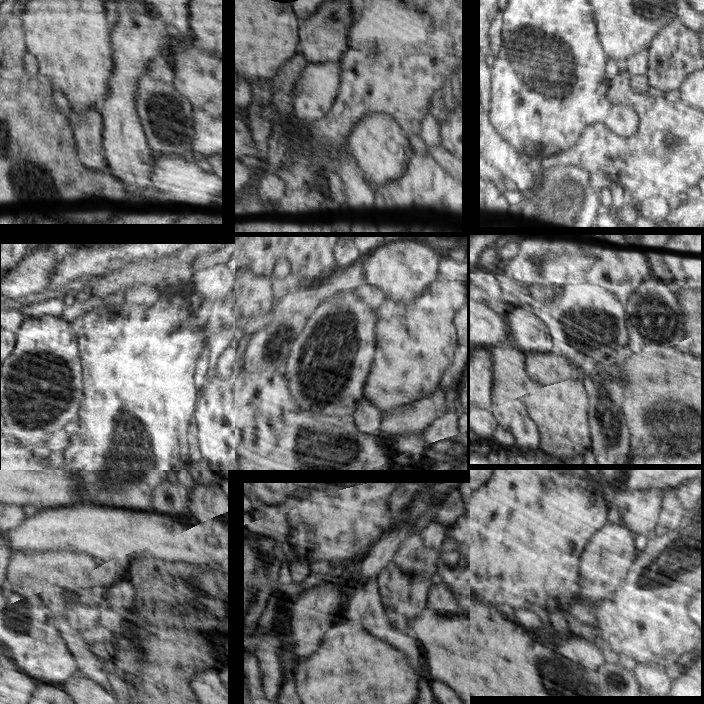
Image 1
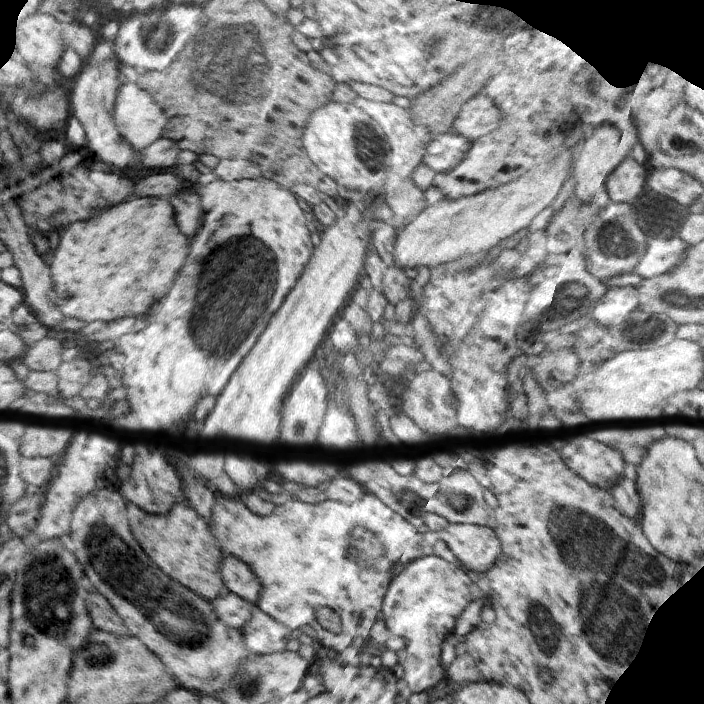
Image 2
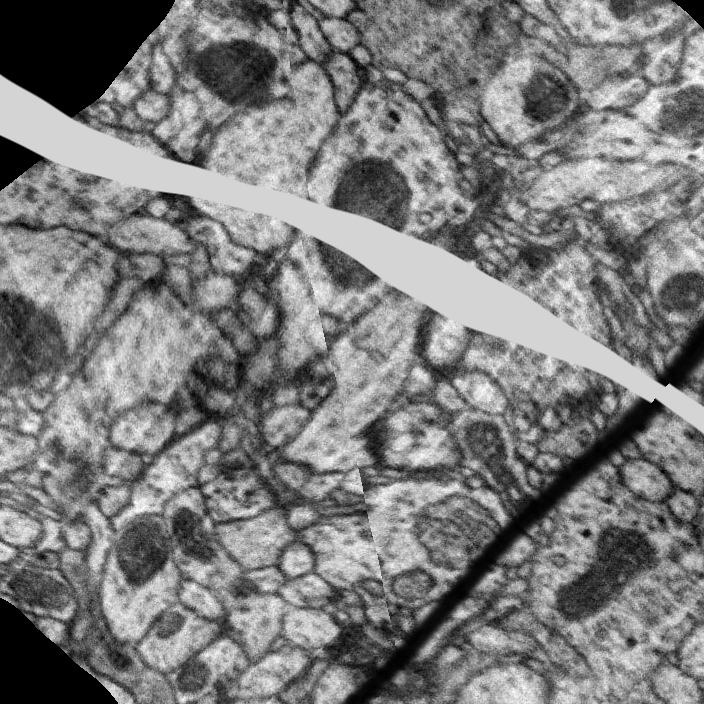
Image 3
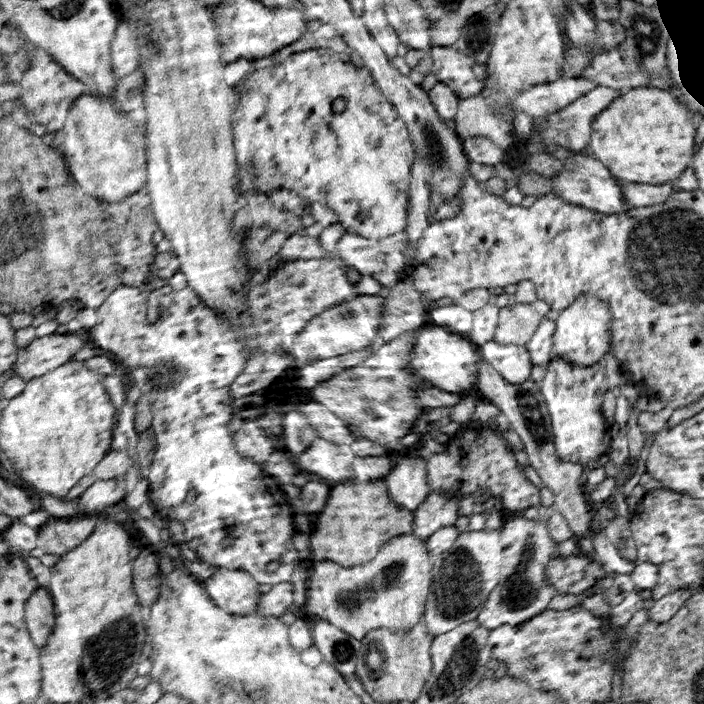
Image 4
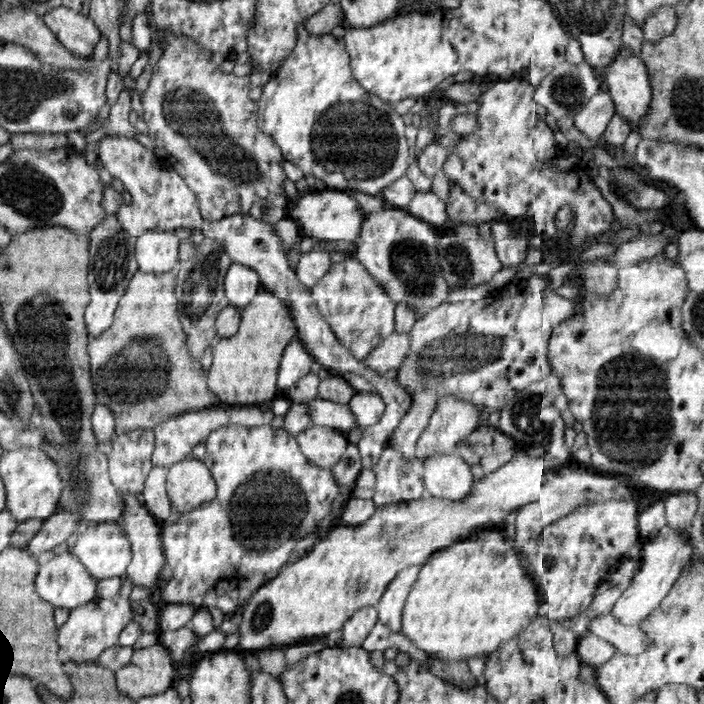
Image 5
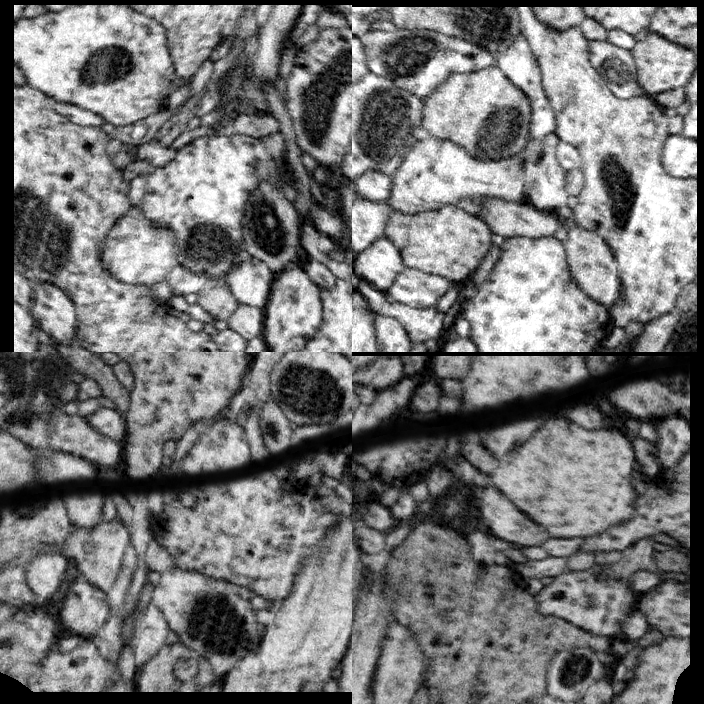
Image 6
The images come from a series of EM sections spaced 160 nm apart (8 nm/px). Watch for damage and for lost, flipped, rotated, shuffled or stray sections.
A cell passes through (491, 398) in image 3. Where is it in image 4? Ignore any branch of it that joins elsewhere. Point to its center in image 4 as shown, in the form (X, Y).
(303, 289)

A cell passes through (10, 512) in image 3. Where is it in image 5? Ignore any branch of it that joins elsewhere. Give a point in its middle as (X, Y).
(102, 550)

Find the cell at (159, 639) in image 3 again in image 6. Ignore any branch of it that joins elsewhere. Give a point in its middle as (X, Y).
(489, 114)

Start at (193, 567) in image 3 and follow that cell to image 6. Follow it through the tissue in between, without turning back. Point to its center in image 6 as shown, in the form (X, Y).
(437, 171)

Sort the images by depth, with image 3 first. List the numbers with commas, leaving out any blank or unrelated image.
3, 2, 4, 6, 1, 5

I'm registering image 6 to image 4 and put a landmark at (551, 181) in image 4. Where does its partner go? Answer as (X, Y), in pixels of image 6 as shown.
(79, 353)

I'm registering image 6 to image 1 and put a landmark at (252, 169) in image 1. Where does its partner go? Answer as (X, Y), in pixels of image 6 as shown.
(96, 372)

